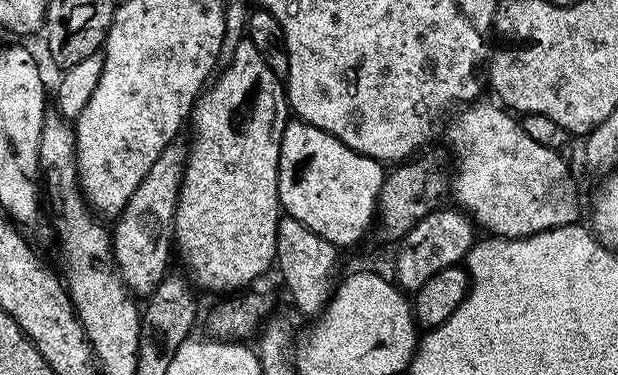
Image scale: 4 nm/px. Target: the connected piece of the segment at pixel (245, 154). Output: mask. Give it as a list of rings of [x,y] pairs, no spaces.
[[[245,37],[238,48],[235,49],[234,59],[229,67],[224,68],[208,84],[207,90],[193,104],[191,112],[191,127],[193,123],[193,144],[190,142],[185,156],[185,171],[181,175],[181,188],[177,194],[177,208],[173,218],[173,238],[175,244],[175,255],[181,258],[181,263],[186,267],[188,278],[192,280],[198,288],[206,287],[209,291],[231,291],[227,293],[237,293],[248,288],[265,270],[274,266],[277,254],[275,253],[275,241],[277,240],[277,223],[283,214],[281,202],[279,201],[279,149],[281,148],[281,138],[285,124],[291,118],[289,101],[285,98],[285,84],[282,76],[277,75],[259,57],[259,49],[251,45],[251,41]]]

